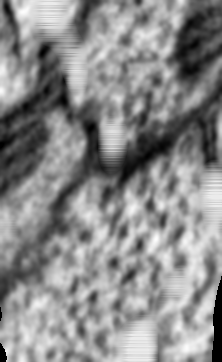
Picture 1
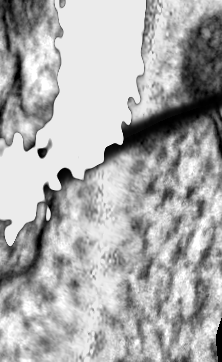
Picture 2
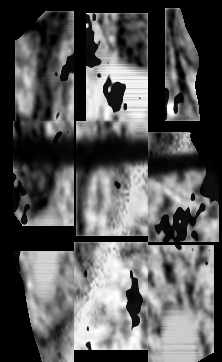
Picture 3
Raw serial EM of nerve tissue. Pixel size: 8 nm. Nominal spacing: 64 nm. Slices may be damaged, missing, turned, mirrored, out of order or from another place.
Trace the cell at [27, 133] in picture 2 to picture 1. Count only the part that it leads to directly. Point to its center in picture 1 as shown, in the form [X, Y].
[12, 79]

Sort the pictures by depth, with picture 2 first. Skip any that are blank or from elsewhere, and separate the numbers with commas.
2, 3, 1

